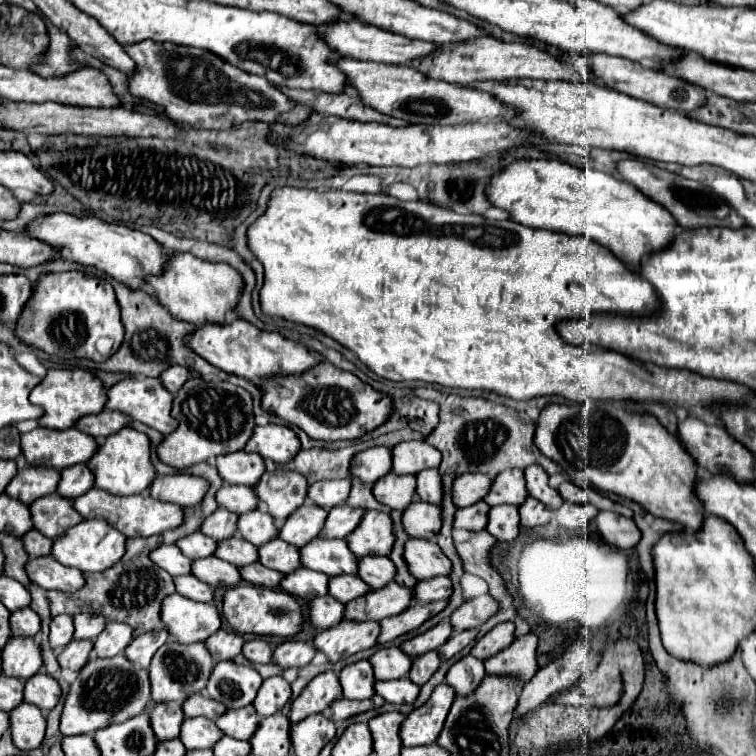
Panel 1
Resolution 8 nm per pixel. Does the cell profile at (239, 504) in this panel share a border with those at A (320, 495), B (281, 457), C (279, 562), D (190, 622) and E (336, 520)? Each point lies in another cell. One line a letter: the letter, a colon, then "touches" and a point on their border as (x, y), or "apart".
A: apart
B: apart
C: apart
D: apart
E: apart

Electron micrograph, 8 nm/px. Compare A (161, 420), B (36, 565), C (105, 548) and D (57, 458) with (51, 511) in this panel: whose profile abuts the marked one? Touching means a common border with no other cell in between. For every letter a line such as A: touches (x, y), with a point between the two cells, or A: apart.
A: apart
B: apart
C: touches (67, 529)
D: apart

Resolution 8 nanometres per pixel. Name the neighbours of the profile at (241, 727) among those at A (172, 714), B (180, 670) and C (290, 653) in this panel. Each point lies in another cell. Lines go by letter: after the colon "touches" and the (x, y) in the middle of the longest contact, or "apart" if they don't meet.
A: apart
B: apart
C: apart

